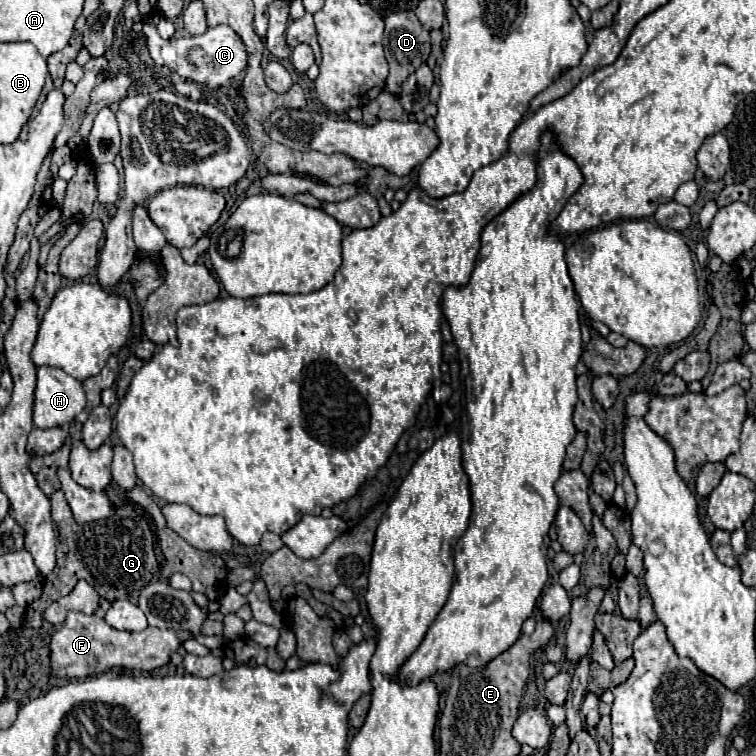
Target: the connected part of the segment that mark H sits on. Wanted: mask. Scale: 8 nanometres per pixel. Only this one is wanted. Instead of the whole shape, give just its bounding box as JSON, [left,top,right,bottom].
[33,366,85,428]

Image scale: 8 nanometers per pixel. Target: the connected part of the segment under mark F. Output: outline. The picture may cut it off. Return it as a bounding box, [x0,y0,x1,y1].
[51,612,187,678]

